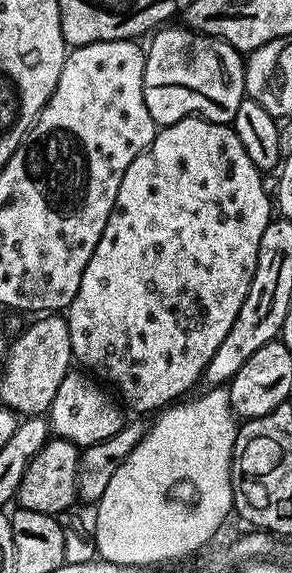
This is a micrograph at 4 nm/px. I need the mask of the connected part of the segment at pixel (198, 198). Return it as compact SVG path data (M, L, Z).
M197 117L181 119L163 126L155 134L147 151L140 153L140 157L136 157L136 161L128 165L128 173L124 173L124 181L120 181L108 225L104 225L104 233L100 233L100 241L96 241L96 249L84 269L84 277L80 277L80 289L76 289L76 297L71 301L64 318L68 325L74 359L82 362L82 367L103 384L111 383L122 394L121 402L126 402L132 410L158 413L181 400L187 394L185 391L197 379L201 380L205 376L206 367L212 361L212 353L216 353L216 349L220 349L220 341L228 337L232 321L236 321L240 305L244 305L244 297L248 297L248 289L256 273L260 237L264 237L264 229L272 218L272 199L268 194L268 187L262 184L262 179L263 172L252 165L252 157L248 157L244 145L240 145L240 137L233 126L210 123Z

